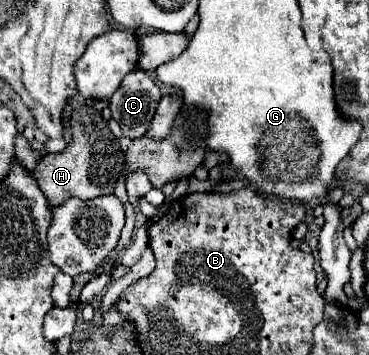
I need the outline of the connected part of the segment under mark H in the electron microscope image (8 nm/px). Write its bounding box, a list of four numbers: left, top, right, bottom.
[34,106,124,208]

